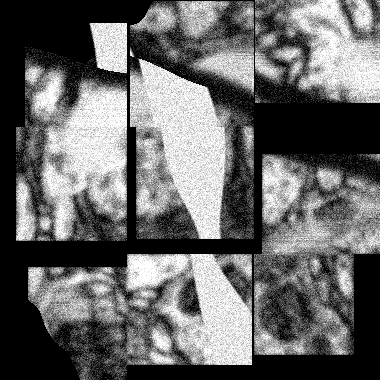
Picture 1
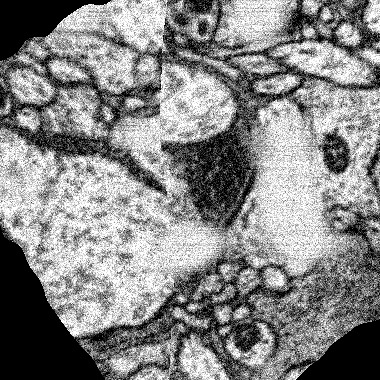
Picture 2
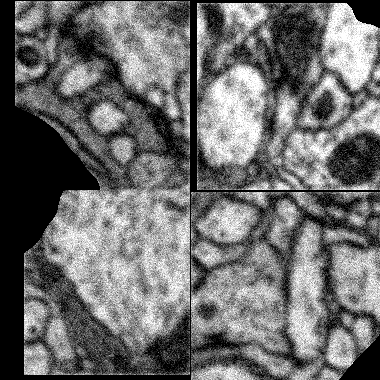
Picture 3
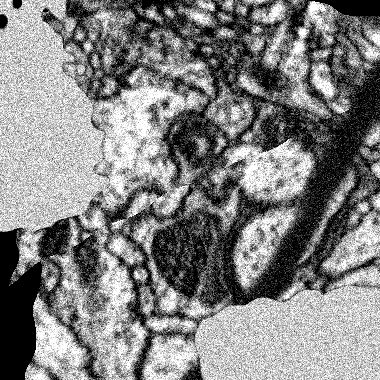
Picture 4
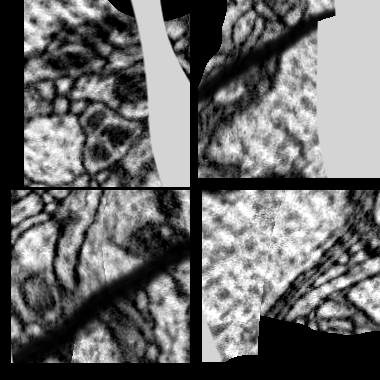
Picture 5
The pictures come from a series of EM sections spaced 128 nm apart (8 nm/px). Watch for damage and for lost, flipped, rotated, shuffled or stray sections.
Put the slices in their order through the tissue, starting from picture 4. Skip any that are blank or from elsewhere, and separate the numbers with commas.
4, 1, 5, 2, 3

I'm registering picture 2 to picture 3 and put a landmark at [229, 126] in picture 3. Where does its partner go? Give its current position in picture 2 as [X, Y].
[177, 107]

